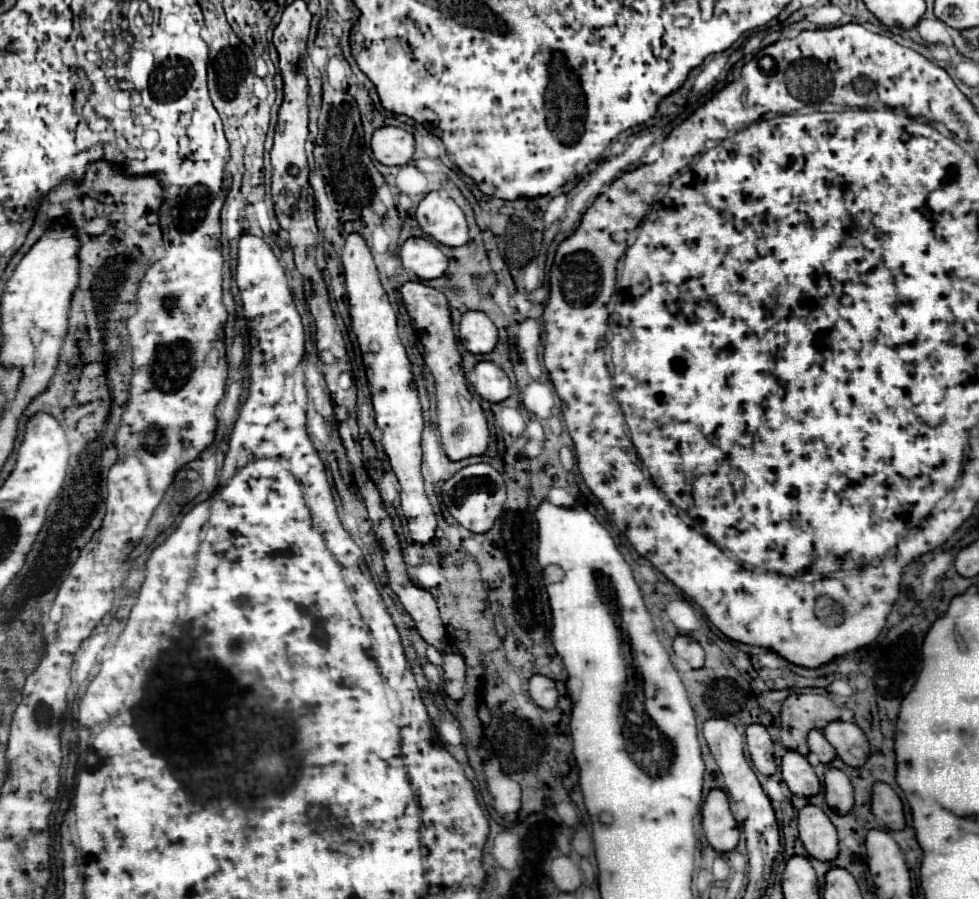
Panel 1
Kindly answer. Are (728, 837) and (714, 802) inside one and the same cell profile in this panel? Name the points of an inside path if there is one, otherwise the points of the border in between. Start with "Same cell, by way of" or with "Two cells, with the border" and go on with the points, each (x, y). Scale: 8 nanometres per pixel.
Same cell, by way of (711, 823)

